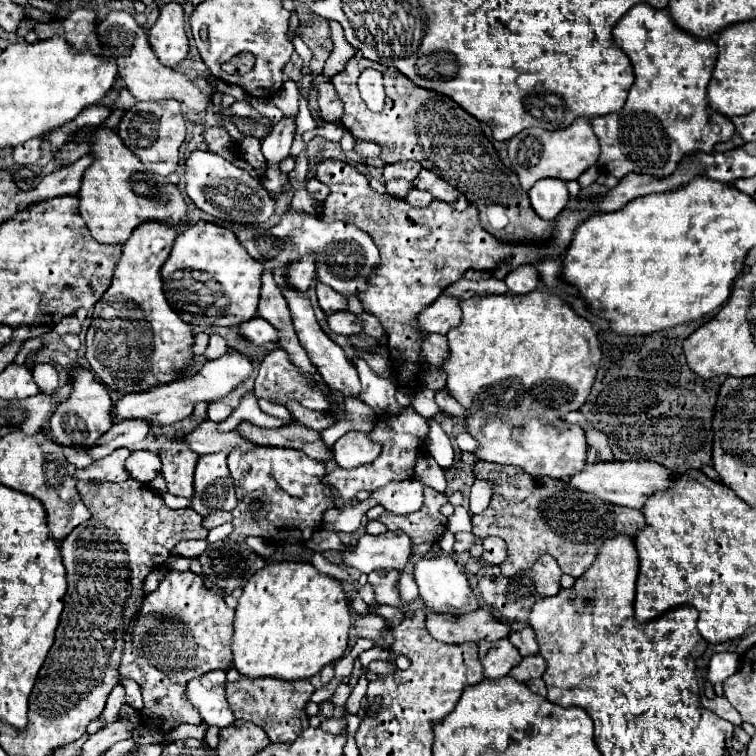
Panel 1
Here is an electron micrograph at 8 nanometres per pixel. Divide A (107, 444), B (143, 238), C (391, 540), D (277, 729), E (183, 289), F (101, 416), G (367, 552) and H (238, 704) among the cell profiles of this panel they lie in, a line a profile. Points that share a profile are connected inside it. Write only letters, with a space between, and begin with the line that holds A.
A
B
C G
D H
E
F

